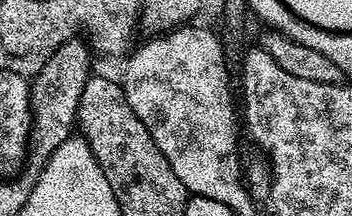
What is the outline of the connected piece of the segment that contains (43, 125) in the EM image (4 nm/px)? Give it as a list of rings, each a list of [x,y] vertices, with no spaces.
[[[78,36],[69,38],[59,50],[52,52],[52,56],[48,56],[44,68],[40,68],[40,72],[34,75],[30,82],[31,147],[28,151],[28,166],[31,166],[31,171],[41,170],[42,165],[52,156],[52,152],[56,152],[56,148],[60,148],[60,144],[64,144],[64,140],[68,140],[75,133],[80,96],[84,92],[84,84],[92,77],[92,70],[90,70],[92,51],[89,45],[83,39],[81,42],[80,39],[81,37]]]

